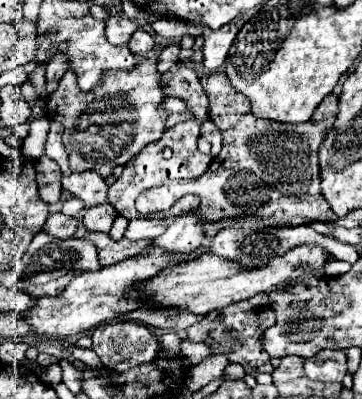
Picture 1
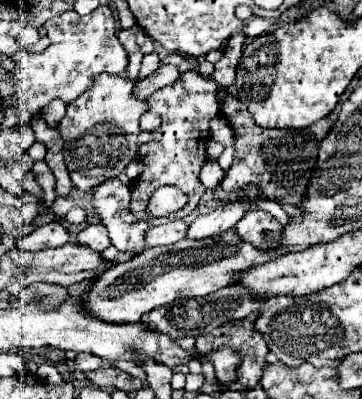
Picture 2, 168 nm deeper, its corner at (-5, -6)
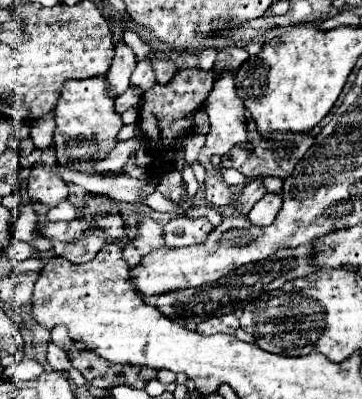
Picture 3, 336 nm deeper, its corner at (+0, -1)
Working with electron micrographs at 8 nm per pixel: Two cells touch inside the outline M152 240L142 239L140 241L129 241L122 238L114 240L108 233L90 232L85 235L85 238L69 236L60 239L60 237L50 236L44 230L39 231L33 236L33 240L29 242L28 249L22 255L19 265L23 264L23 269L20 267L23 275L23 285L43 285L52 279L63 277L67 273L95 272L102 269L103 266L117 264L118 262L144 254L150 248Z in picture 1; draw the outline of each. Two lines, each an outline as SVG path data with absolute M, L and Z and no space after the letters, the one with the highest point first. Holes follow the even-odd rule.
M44 230L33 236L28 249L19 261L19 265L21 264L23 264L23 269L20 267L23 285L43 285L43 283L63 277L67 273L75 273L75 271L95 272L103 268L97 247L89 239L74 236L60 239L60 237L50 236Z
M90 232L85 235L97 247L97 252L100 257L100 262L103 266L117 264L118 262L137 256L137 254L144 254L150 248L152 240L142 239L140 241L129 241L129 239L122 238L114 240L108 233Z

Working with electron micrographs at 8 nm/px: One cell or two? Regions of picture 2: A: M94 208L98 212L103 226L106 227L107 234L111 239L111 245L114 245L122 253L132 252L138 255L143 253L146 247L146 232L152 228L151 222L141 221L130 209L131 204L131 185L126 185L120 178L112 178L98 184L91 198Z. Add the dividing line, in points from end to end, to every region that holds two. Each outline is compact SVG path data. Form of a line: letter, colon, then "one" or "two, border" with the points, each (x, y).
A: one

